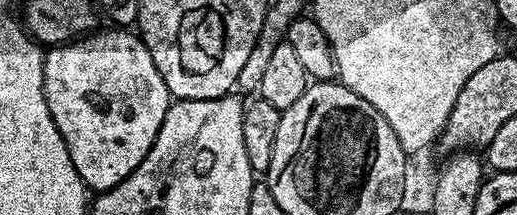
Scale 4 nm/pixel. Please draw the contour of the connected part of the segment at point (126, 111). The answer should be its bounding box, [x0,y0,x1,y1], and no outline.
[44,29,172,192]

